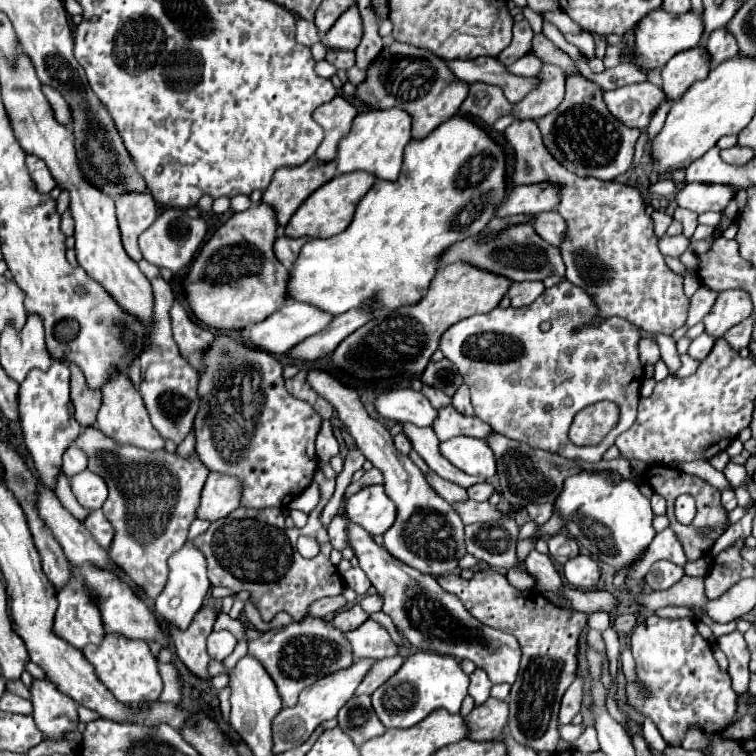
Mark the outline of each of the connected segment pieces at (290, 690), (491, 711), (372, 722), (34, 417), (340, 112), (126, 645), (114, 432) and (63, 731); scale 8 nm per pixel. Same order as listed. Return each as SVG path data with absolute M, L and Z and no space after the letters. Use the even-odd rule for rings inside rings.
M306 617L302 623L290 623L286 627L262 633L260 637L250 641L248 653L256 657L262 663L262 667L268 671L268 675L278 687L284 707L294 705L298 701L298 693L310 687L320 677L336 669L348 667L354 661L350 645L342 637L342 631L332 627L328 621L316 617Z
M490 697L484 705L474 707L470 715L466 715L466 723L470 727L468 739L472 741L494 741L500 739L508 721L508 703Z
M368 695L352 697L338 713L338 727L348 733L356 747L362 747L368 739L382 735L386 729L378 721Z
M54 361L54 365L48 371L32 369L28 373L28 377L20 383L18 405L20 405L20 425L22 425L24 441L34 459L34 465L40 473L42 485L54 489L56 475L62 465L62 453L82 433L82 427L74 419L74 407L70 401L70 371L68 371L68 367L60 361Z
M336 95L330 103L320 105L314 111L314 121L324 129L324 141L316 151L320 161L332 161L338 153L338 141L350 133L350 123L356 117L356 107L344 97Z
M108 633L100 645L86 645L82 653L94 665L98 679L114 693L114 697L118 697L118 701L128 705L142 701L158 701L162 693L162 677L158 673L156 657L144 641L130 641L128 637Z
M110 373L110 381L102 385L102 405L98 409L96 427L118 443L130 443L148 451L164 447L162 435L154 429L154 425L150 425L150 417L146 413L146 407L142 405L142 397L126 373Z
M34 679L32 705L32 717L48 741L64 741L68 733L78 729L78 705L50 681Z

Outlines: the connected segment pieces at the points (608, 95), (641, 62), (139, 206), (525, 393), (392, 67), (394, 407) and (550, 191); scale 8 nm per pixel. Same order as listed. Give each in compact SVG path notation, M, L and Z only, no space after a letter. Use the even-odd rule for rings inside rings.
M650 81L624 85L614 91L604 91L602 99L618 121L636 129L646 129L652 121L654 111L664 101L670 101L666 93L662 93L662 87Z
M658 9L658 11L646 15L636 27L636 45L634 45L636 61L634 63L642 71L652 71L652 69L664 67L676 53L696 47L700 43L702 35L704 35L704 21L702 21L700 13L690 11L690 13L684 13L682 17L674 17L672 13Z
M122 193L116 199L116 217L126 253L134 261L140 261L142 255L138 251L138 237L158 219L158 205L154 197L150 193Z
M562 281L546 289L534 303L526 307L496 307L490 313L472 315L454 323L454 327L448 327L440 339L440 351L458 367L464 383L470 387L476 415L494 431L528 443L536 449L558 453L566 459L598 463L606 449L614 445L616 437L630 429L630 425L636 421L636 405L640 399L640 385L644 381L644 367L638 361L636 345L640 339L640 329L636 325L630 325L630 321L622 317L606 317L606 321L598 321L598 325L590 325L590 321L594 321L594 299L584 289L578 289L578 285ZM598 401L618 403L620 423L604 437L598 447L576 447L568 439L570 423L580 409Z
M400 41L384 45L382 53L366 69L366 79L356 85L356 97L374 109L400 107L412 115L412 137L422 139L446 119L454 117L466 99L470 85L452 77L446 59L432 51L418 49Z
M398 387L376 395L374 407L390 421L410 421L418 427L430 427L436 417L436 409L430 401L410 387Z
M534 183L534 185L516 185L506 201L498 207L498 217L510 215L536 215L544 211L558 209L558 185L554 183Z

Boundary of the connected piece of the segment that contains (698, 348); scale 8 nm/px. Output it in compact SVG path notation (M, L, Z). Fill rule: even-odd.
M702 333L700 337L696 337L696 339L690 343L688 353L690 353L690 357L696 357L698 361L702 361L702 359L710 353L712 345L714 345L714 337L708 337L706 333Z

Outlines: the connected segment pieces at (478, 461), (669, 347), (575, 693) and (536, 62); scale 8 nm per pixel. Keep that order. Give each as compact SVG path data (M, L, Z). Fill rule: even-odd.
M452 437L440 443L440 451L454 467L468 475L478 475L484 479L496 475L494 451L484 441L472 437Z
M654 335L658 347L660 347L660 355L662 355L662 361L668 365L670 373L674 373L680 365L680 357L678 357L678 351L676 351L676 341L668 335Z
M576 677L576 681L564 693L564 699L560 705L560 725L572 723L574 715L580 713L580 703L582 703L582 679Z
M528 53L524 57L520 57L516 63L512 63L508 67L508 71L512 71L514 75L524 75L524 77L530 77L530 75L538 75L540 69L542 69L544 61L538 59L534 53Z

